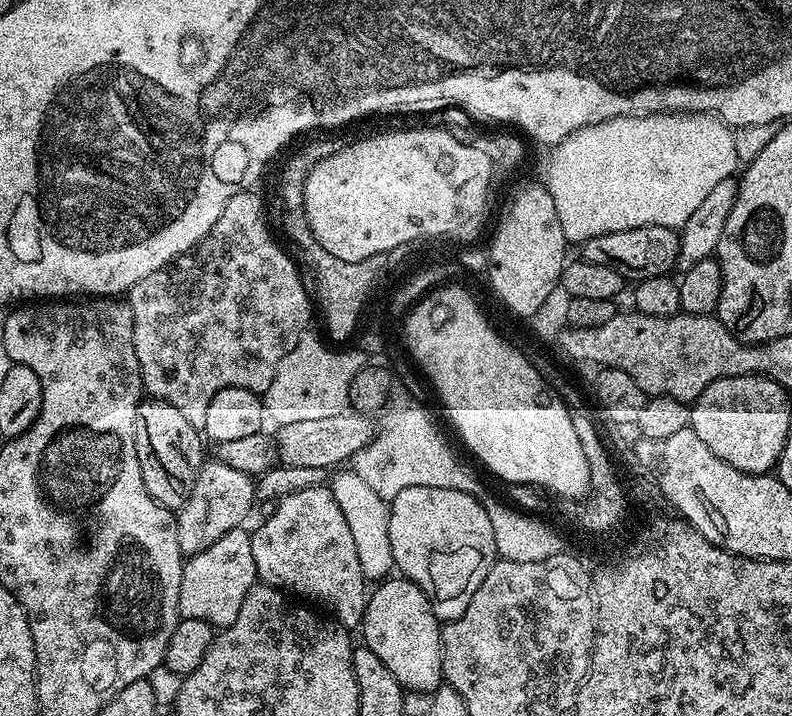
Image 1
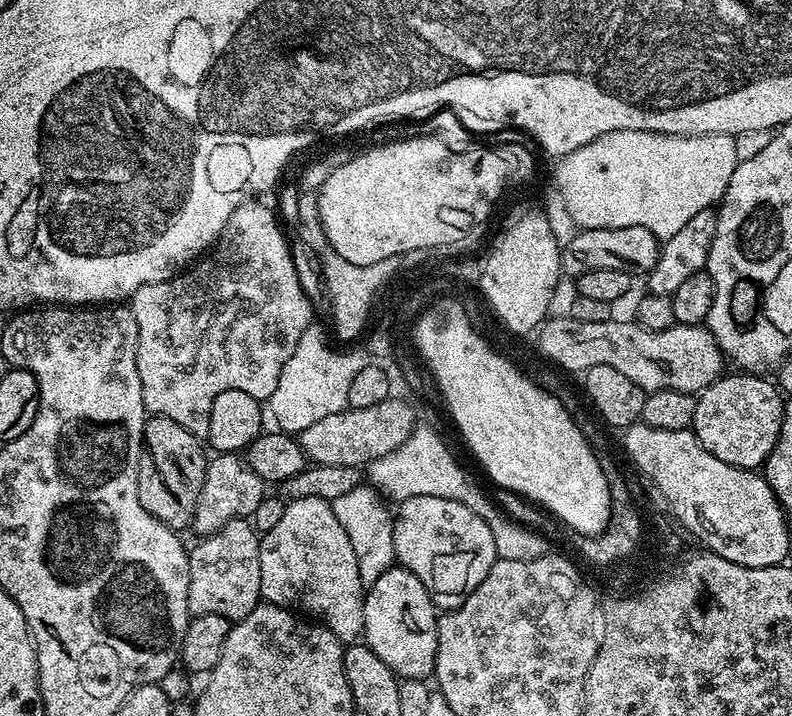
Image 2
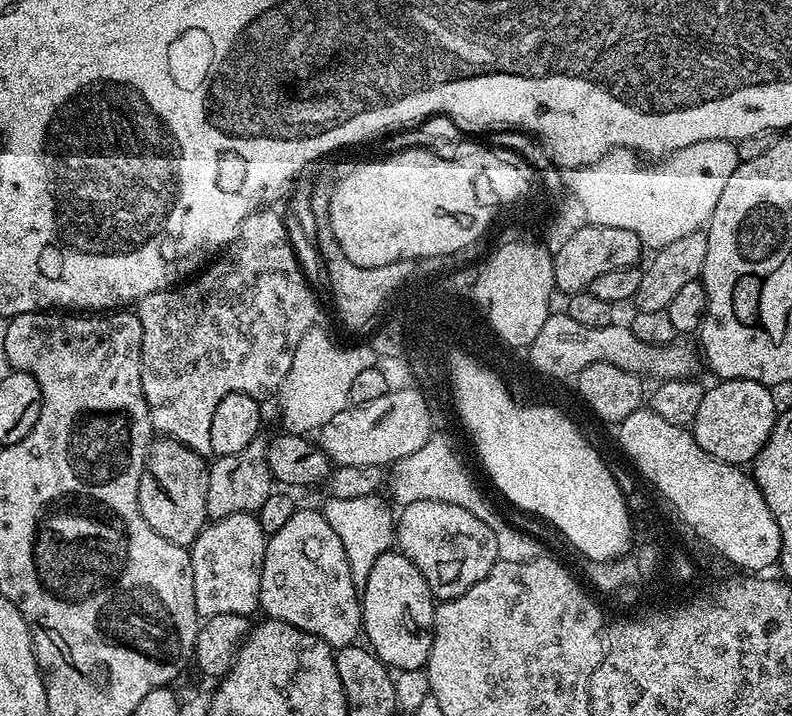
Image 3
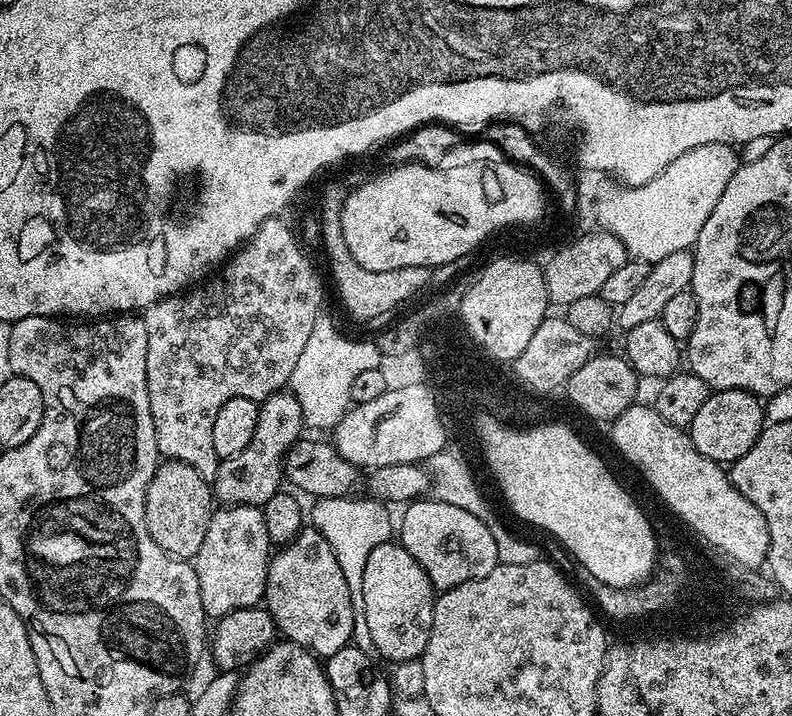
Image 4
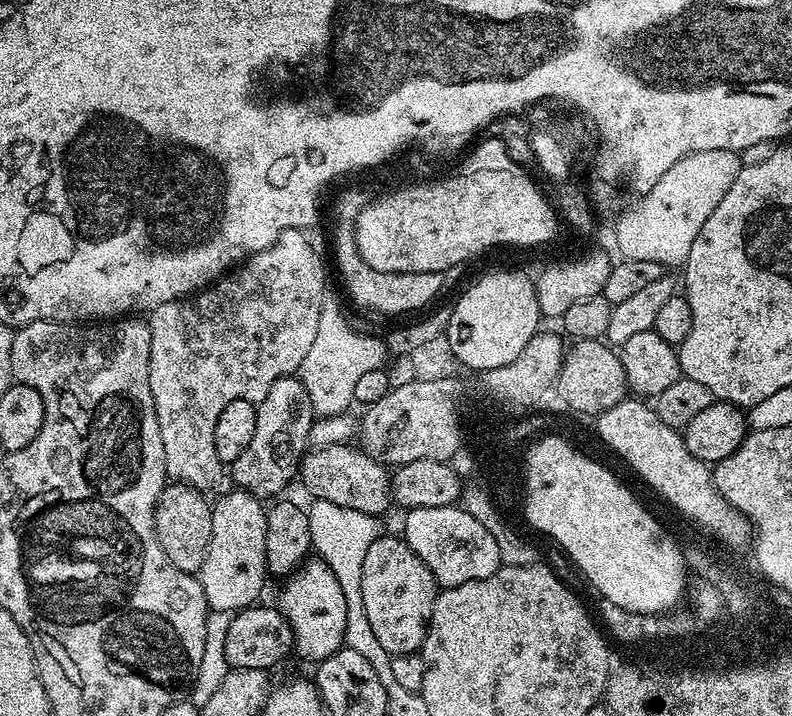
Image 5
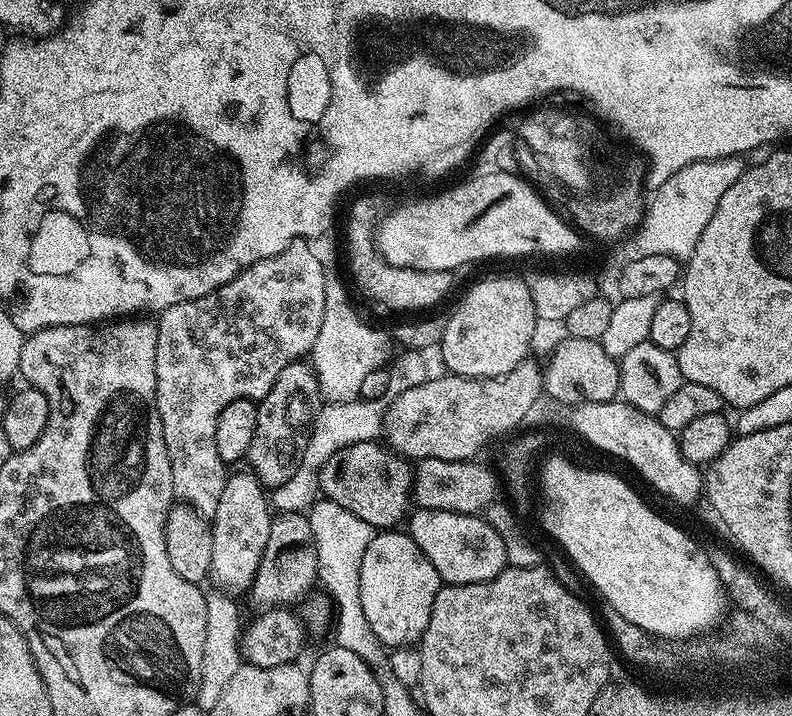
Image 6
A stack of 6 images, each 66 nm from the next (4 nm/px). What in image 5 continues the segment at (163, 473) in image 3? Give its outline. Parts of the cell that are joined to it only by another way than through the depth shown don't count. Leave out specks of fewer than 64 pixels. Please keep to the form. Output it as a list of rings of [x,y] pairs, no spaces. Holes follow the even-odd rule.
[[[179,482],[165,483],[162,494],[156,503],[154,514],[156,537],[170,562],[183,572],[199,573],[210,546],[212,529],[212,504],[205,493],[189,484]]]

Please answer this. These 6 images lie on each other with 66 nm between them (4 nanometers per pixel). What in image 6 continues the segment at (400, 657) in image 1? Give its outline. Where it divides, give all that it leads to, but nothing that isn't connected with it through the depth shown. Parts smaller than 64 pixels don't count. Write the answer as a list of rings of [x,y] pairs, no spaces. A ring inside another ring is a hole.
[[[380,530],[366,546],[366,554],[362,554],[362,610],[366,614],[366,622],[370,622],[370,630],[379,638],[384,647],[407,648],[415,645],[424,636],[426,626],[430,626],[430,610],[434,610],[434,598],[442,587],[438,570],[434,570],[430,558],[418,550],[412,537],[404,530]]]

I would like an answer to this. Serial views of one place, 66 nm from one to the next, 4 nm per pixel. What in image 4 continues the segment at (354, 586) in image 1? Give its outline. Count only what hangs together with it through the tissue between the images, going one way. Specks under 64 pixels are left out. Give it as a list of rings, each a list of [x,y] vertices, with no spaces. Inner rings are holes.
[[[304,526],[280,552],[268,561],[263,607],[276,623],[279,635],[327,658],[349,647],[354,630],[354,602],[350,602],[350,586],[342,578],[338,558],[330,550],[330,542],[319,530]]]

